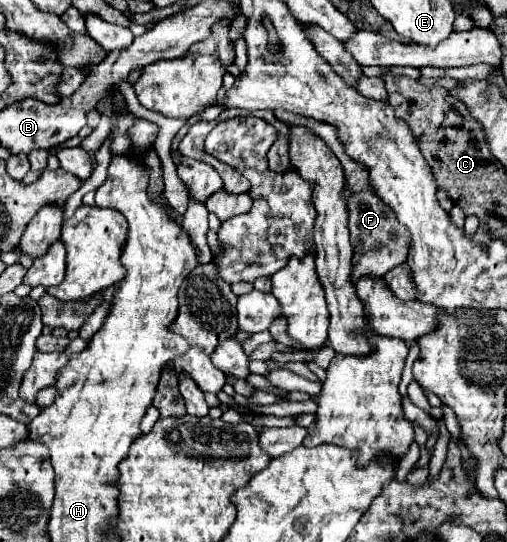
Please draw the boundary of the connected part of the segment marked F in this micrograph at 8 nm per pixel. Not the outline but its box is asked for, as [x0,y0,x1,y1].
[348,191,408,283]

